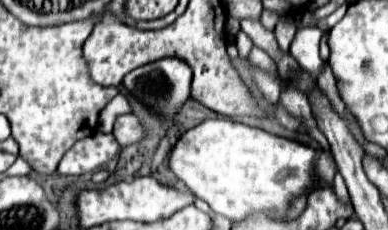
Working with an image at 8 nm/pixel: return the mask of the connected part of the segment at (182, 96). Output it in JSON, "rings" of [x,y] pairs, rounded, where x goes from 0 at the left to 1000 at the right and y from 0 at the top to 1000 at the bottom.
{"rings":[[[410,257],[399,274],[379,274],[369,291],[353,291],[343,317],[327,317],[312,370],[369,457],[379,457],[399,500],[410,500],[420,526],[446,526],[461,474],[490,422],[492,300],[466,257]]]}

